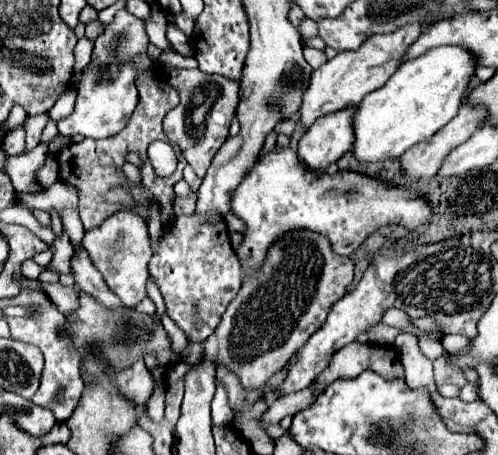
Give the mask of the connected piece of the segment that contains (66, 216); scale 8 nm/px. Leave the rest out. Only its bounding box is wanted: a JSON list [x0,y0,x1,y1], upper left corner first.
[16,182,84,250]

